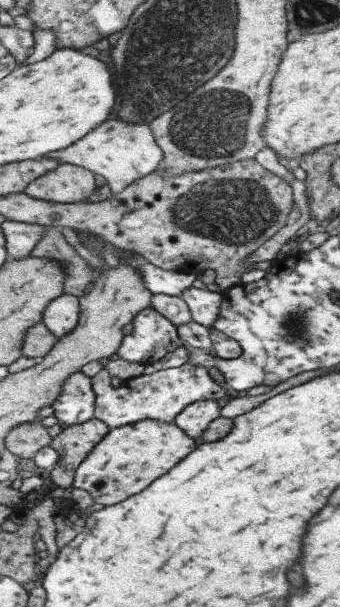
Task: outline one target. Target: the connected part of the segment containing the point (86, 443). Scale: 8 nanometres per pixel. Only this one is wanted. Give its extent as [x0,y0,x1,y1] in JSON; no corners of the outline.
[51,417,112,492]

